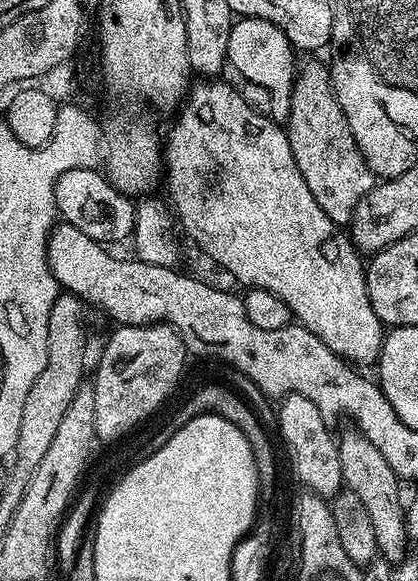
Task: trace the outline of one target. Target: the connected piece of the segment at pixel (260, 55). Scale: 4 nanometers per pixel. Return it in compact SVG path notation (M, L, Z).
M259 17L239 18L229 33L229 66L252 84L268 91L268 116L271 121L285 124L291 111L291 93L296 76L295 50L282 31L275 24Z

